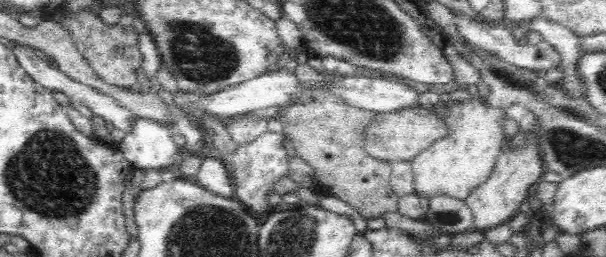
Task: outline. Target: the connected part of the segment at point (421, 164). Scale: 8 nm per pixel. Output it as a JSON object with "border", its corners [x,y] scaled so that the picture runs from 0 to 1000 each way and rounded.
{"border":[[[782,381],[759,393],[746,416],[741,451],[733,463],[744,518],[678,623],[680,751],[690,770],[710,778],[715,763],[733,759],[767,782],[809,685],[815,623],[835,549],[825,494],[825,459],[833,444],[827,420],[799,409],[800,389]]]}

